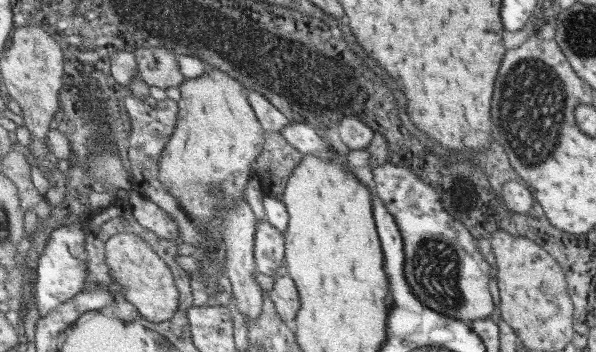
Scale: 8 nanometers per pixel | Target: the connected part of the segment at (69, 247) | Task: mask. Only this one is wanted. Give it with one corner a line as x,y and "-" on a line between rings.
81,218
75,222
55,229
50,236
39,264
35,269
37,281
35,284
36,301
41,317
48,315
62,303
76,298
86,286
88,279
88,253
86,253
86,229

